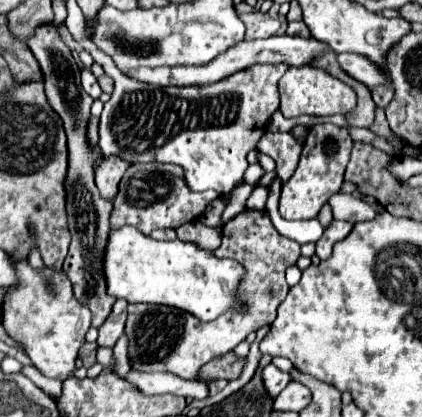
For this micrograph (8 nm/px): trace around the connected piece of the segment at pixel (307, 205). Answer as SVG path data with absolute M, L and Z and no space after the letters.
M316 124L314 128L310 128L310 132L304 140L304 146L302 146L300 162L298 162L292 178L282 186L280 216L286 220L316 218L322 204L328 202L328 198L332 194L338 194L338 190L342 188L352 146L354 146L354 142L346 128L340 128L336 124Z

